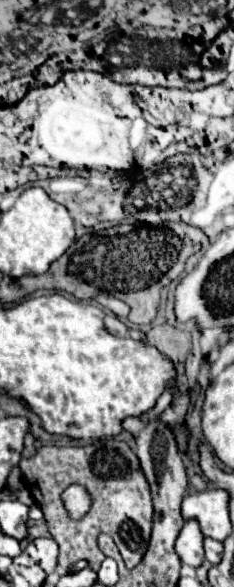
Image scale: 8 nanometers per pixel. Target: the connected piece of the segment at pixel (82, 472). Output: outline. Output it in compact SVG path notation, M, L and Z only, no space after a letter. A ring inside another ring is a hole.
M106 438L84 448L42 446L36 450L32 458L22 460L20 468L24 472L30 494L44 512L44 518L48 522L48 532L60 546L58 566L62 570L68 570L78 560L86 560L88 566L96 570L104 558L104 554L96 546L96 538L100 532L106 532L114 538L114 544L118 546L126 568L134 568L142 560L142 554L146 552L150 540L152 498L146 478L142 478L138 458L132 454L126 442L116 442L114 438ZM100 448L118 448L118 450L100 450ZM70 484L82 484L92 498L88 514L84 514L80 520L72 520L68 516L64 502L60 498Z

